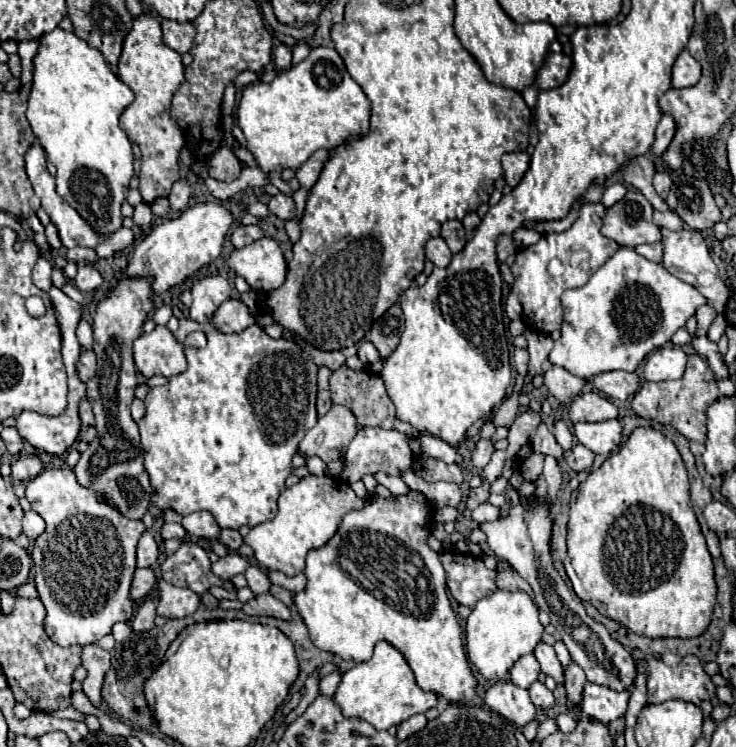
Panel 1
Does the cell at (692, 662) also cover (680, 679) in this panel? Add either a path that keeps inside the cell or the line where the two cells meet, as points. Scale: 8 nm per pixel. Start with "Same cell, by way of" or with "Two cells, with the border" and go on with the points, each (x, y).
Same cell, by way of (687, 668), (677, 671)

